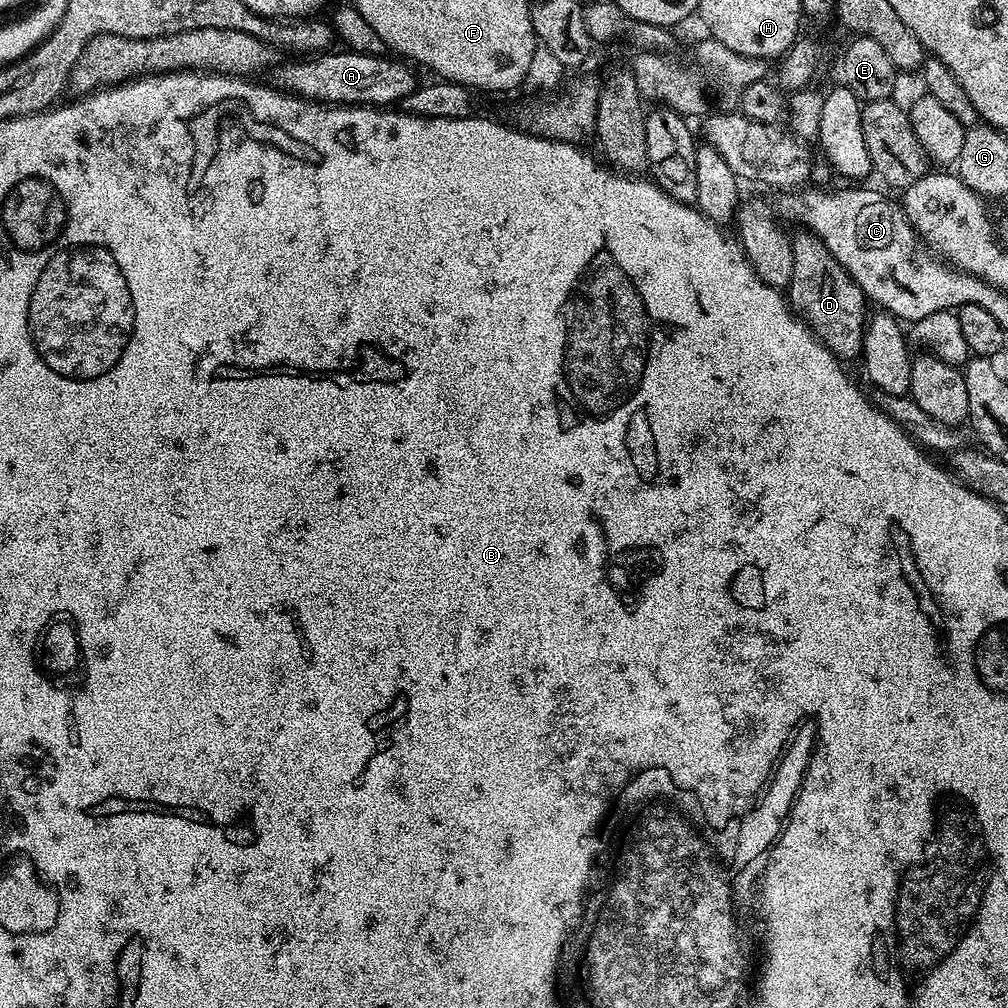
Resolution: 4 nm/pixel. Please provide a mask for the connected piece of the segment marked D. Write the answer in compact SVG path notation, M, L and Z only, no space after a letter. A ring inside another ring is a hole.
M804 230L801 231L801 236L798 234L792 236L792 253L794 254L794 274L790 278L786 289L786 299L793 309L798 310L799 315L802 317L808 329L819 338L822 343L832 351L837 358L841 361L849 362L848 360L856 360L861 355L863 350L863 338L864 338L864 326L866 323L866 311L864 312L864 304L866 305L866 297L864 291L858 286L858 282L854 282L854 278L850 278L850 274L846 274L846 270L842 266L842 262L838 262L838 258L834 258L834 254L830 254L830 250L826 250L826 246L818 239L817 236L813 236L811 232Z

